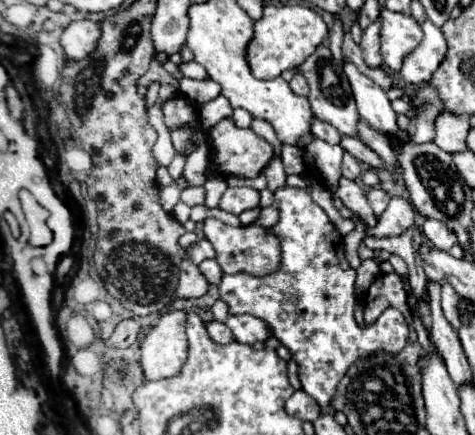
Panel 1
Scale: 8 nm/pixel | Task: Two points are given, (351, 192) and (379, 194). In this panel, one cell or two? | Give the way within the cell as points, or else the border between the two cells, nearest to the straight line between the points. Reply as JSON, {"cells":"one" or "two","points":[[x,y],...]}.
{"cells":"two","points":[[366,195],[367,201],[369,202],[371,209],[378,216]]}

